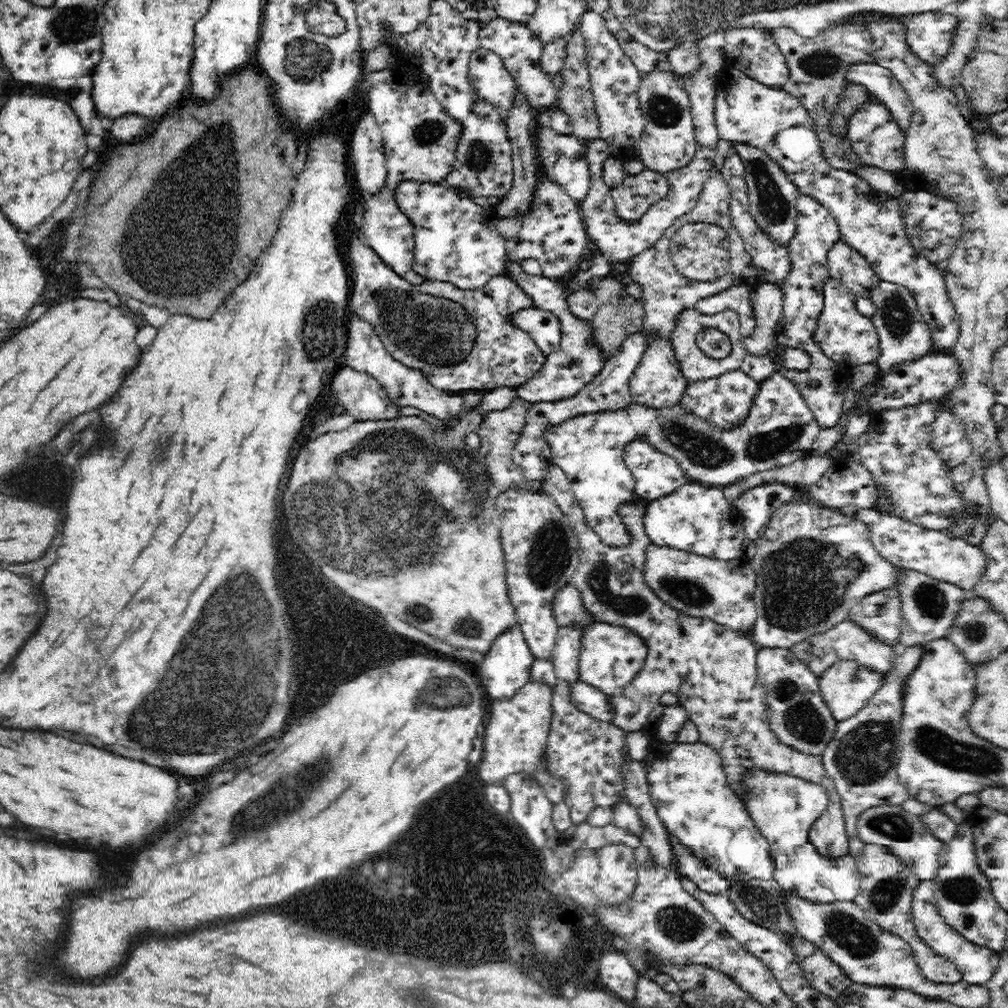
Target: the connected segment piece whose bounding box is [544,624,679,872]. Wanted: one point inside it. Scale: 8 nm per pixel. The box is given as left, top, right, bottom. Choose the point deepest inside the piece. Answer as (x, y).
(592, 756)

